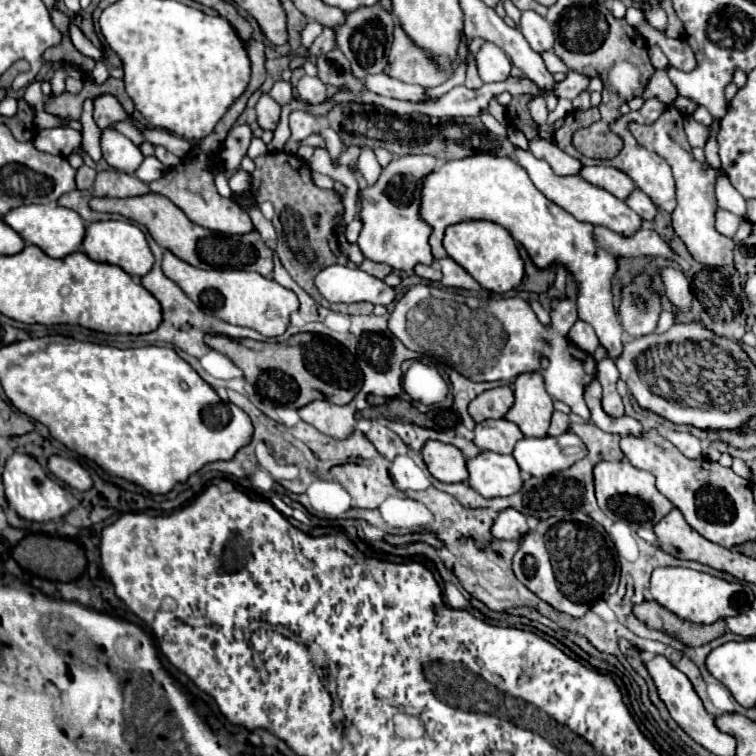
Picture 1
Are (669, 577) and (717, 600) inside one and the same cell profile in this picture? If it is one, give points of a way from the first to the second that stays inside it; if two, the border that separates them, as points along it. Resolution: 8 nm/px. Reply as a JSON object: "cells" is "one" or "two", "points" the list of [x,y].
{"cells":"one","points":[[714,598]]}

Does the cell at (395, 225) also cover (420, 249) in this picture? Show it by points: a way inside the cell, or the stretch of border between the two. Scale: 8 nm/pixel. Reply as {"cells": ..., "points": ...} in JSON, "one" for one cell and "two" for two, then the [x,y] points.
{"cells":"one","points":[[411,239]]}

